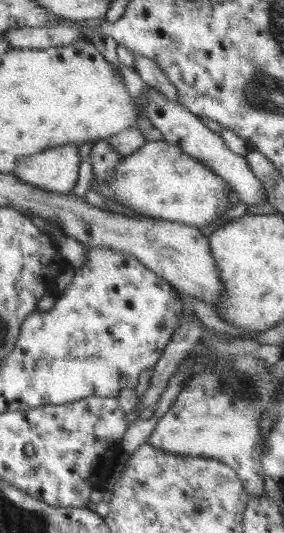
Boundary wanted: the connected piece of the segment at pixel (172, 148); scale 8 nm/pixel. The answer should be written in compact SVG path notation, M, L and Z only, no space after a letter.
M166 140L147 141L138 152L120 160L111 178L107 179L109 197L120 205L150 218L180 222L205 231L216 228L213 221L230 208L230 187L204 163Z

